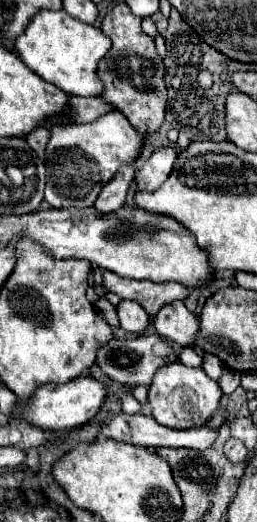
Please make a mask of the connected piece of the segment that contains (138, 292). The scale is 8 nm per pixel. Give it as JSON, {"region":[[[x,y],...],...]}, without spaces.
{"region":[[[103,271],[105,287],[119,295],[121,299],[135,299],[143,305],[143,309],[153,317],[163,305],[173,301],[185,301],[189,297],[189,289],[179,283],[153,283],[153,281],[137,281],[119,277],[111,271]]]}

